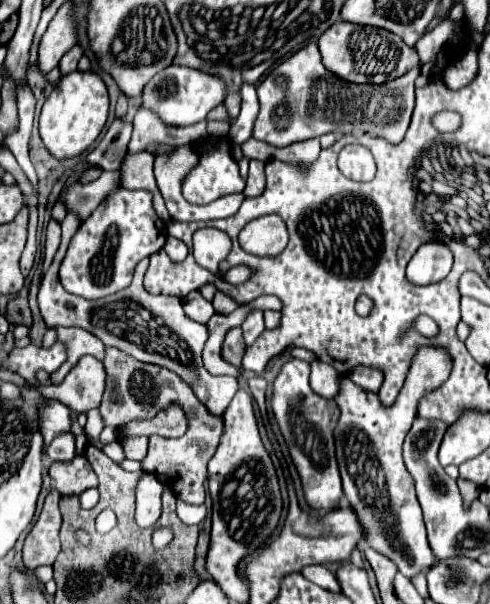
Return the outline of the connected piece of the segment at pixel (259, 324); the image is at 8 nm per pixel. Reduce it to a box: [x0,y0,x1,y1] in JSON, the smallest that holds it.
[242,310,266,346]

